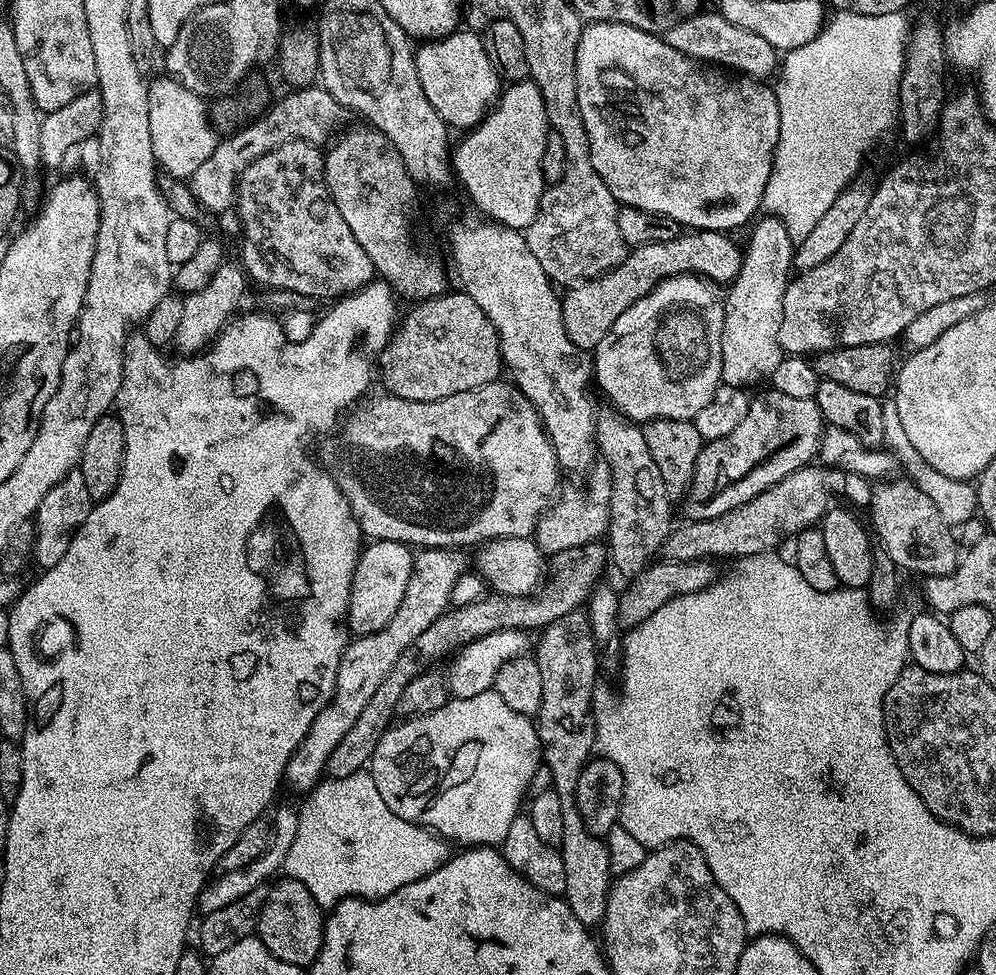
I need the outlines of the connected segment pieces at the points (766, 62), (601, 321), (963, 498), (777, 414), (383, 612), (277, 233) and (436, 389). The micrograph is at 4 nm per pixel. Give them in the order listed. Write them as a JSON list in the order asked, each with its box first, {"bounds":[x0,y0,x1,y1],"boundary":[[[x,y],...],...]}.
[{"bounds":[666,10,778,81],"boundary":[[[701,10],[695,16],[679,20],[675,26],[668,29],[666,39],[670,46],[674,46],[674,50],[686,54],[691,60],[709,66],[719,66],[736,74],[751,76],[753,80],[767,81],[769,79],[767,76],[772,71],[773,75],[778,68],[778,51],[774,46],[766,42],[761,35],[734,26],[716,10],[711,12]]]},{"bounds":[562,231,741,350],"boundary":[[[685,231],[677,240],[670,242],[654,242],[641,248],[629,251],[627,258],[608,272],[595,276],[593,280],[585,280],[567,289],[563,293],[562,322],[566,326],[566,334],[574,346],[585,350],[594,350],[602,338],[618,322],[618,318],[638,298],[650,294],[654,286],[658,286],[671,276],[703,276],[717,286],[728,286],[739,272],[741,245],[732,241],[727,232]]]},{"bounds":[880,397,979,528],"boundary":[[[883,397],[880,405],[882,406],[883,419],[883,447],[891,453],[893,460],[897,461],[899,467],[902,470],[904,468],[905,477],[918,486],[922,494],[926,494],[934,502],[943,520],[951,527],[958,528],[958,525],[966,523],[972,516],[975,517],[979,507],[975,485],[967,480],[950,479],[944,474],[939,474],[926,462],[922,454],[919,454],[918,450],[911,445],[910,438],[907,437],[906,430],[903,429],[902,422],[899,421],[895,397]]]},{"bounds":[682,390,826,521],"boundary":[[[767,390],[761,396],[751,397],[746,418],[738,422],[738,427],[726,438],[709,440],[698,454],[698,462],[694,466],[694,478],[687,492],[682,497],[684,512],[689,521],[718,518],[718,514],[726,514],[746,502],[750,498],[758,498],[762,490],[770,490],[782,478],[794,474],[800,468],[807,468],[817,459],[820,451],[820,439],[826,427],[824,415],[818,410],[813,398],[794,398],[791,394],[782,394],[775,390]]]},{"bounds":[348,540,413,637],"boundary":[[[373,540],[361,551],[348,603],[348,630],[353,637],[374,634],[382,630],[390,618],[394,618],[398,605],[402,603],[402,594],[406,594],[406,586],[410,582],[413,555],[409,545],[393,540]]]},{"bounds":[234,140,374,298],"boundary":[[[291,140],[266,154],[254,158],[246,170],[242,170],[236,182],[236,203],[234,213],[240,219],[240,228],[244,231],[244,248],[252,252],[252,268],[257,272],[256,280],[264,290],[283,290],[296,292],[301,298],[320,298],[320,290],[326,278],[326,284],[332,280],[332,288],[349,292],[359,292],[374,279],[374,269],[366,250],[358,246],[358,238],[350,234],[350,226],[338,214],[338,206],[328,193],[324,184],[324,152],[317,145],[301,140]]]},{"bounds":[378,290,502,402],"boundary":[[[449,290],[443,296],[413,303],[408,313],[403,313],[388,345],[378,357],[378,376],[384,379],[383,391],[390,396],[406,398],[414,402],[434,402],[438,398],[450,398],[450,394],[462,394],[462,390],[481,388],[491,380],[501,379],[502,361],[500,339],[478,302],[463,290]]]}]

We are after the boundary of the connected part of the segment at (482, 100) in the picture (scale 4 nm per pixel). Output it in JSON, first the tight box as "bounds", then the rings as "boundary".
{"bounds":[415,31,502,129],"boundary":[[[454,31],[449,36],[421,43],[415,54],[418,82],[422,82],[430,106],[438,110],[438,118],[442,118],[449,129],[475,127],[500,99],[502,81],[494,70],[494,62],[490,62],[490,54],[486,54],[484,37],[479,31]]]}

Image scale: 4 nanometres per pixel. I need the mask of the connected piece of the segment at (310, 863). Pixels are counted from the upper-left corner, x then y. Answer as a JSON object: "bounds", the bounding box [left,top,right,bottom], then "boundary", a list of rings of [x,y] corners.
{"bounds":[283,771,449,910],"boundary":[[[371,771],[355,772],[348,778],[337,780],[321,779],[303,800],[304,805],[298,808],[298,834],[294,834],[294,843],[286,854],[283,871],[287,879],[302,882],[302,886],[310,890],[321,910],[331,910],[338,901],[347,900],[350,896],[358,896],[361,900],[380,900],[383,896],[394,894],[394,890],[438,870],[438,866],[448,861],[449,841],[435,835],[430,828],[398,818],[398,814],[382,802],[382,794],[378,794],[378,786],[374,786]]]}

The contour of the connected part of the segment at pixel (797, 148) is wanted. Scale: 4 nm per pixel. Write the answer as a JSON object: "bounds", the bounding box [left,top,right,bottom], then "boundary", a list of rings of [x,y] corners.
{"bounds":[762,10,910,242],"boundary":[[[836,10],[827,17],[824,27],[812,42],[804,46],[790,48],[782,60],[782,67],[779,69],[778,77],[780,81],[774,84],[776,97],[778,98],[778,114],[780,115],[780,137],[778,146],[774,150],[774,162],[770,170],[770,182],[766,182],[766,194],[762,205],[763,211],[769,216],[777,216],[785,224],[789,231],[790,238],[799,242],[814,230],[818,218],[830,210],[838,194],[848,187],[853,180],[861,175],[860,167],[864,164],[864,155],[887,134],[891,128],[895,129],[900,115],[900,83],[904,73],[904,58],[908,46],[908,37],[910,35],[910,20],[908,24],[907,15],[904,12],[895,12],[894,14],[874,14],[873,16],[863,16],[857,12],[847,10]]]}

